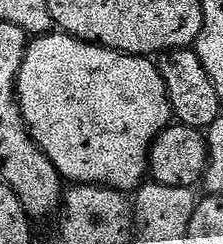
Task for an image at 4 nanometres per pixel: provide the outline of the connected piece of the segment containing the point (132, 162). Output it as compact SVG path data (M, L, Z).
M59 30L46 36L35 37L29 43L20 67L20 75L16 78L16 95L20 102L20 112L24 116L28 131L32 133L32 139L48 155L50 162L54 162L54 166L65 181L71 182L73 185L103 184L105 188L117 188L119 192L125 194L139 189L140 185L145 183L150 172L148 156L152 152L152 144L174 120L174 116L172 116L174 102L168 97L166 82L162 78L159 67L151 59L143 56L126 56L123 52L102 48L99 44L87 44L85 40L78 40Z

